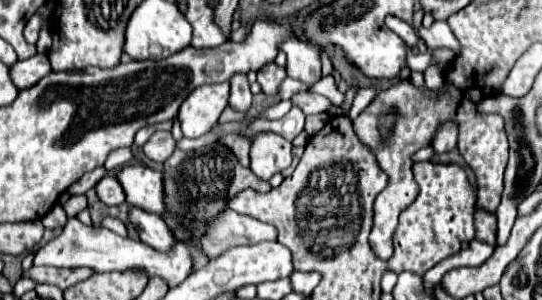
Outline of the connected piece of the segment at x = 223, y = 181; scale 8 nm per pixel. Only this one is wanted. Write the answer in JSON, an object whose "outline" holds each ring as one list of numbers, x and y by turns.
{"outline":[[214,142,212,146,190,154,174,150,174,154,164,162,164,184,168,190,168,214,164,214,164,220,168,222,168,226,172,226,172,232,178,240,200,240,200,236,204,234,204,224,226,208,224,198,244,188,254,188,260,192,268,192,272,188,250,168,244,168,234,152,220,142]]}

